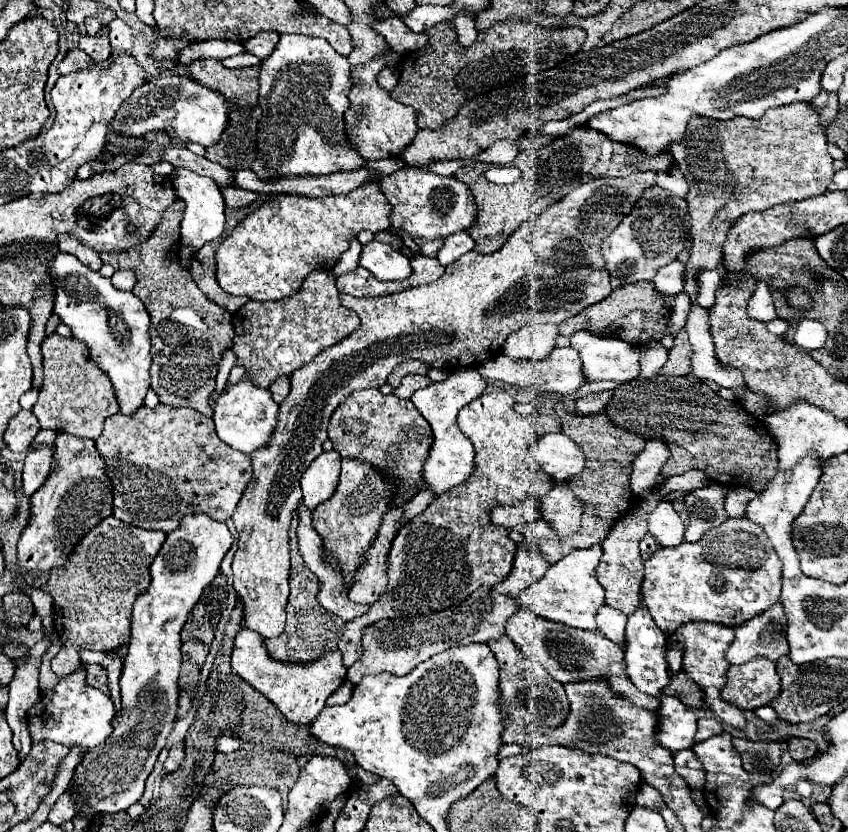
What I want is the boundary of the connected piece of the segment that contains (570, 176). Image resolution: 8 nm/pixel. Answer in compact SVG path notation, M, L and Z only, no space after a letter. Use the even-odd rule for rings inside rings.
M578 128L572 134L554 140L552 144L540 148L540 150L524 150L516 156L512 166L520 168L520 178L510 186L496 186L486 180L484 172L488 168L486 162L468 162L462 166L454 178L464 182L470 192L474 194L478 216L476 222L466 230L474 240L474 250L492 254L504 246L508 236L530 218L530 214L542 214L550 204L562 200L570 190L574 190L578 184L584 184L588 180L596 178L610 178L610 176L628 176L632 172L646 172L646 170L668 170L672 166L672 156L668 152L660 156L644 156L640 150L612 142L602 132L596 132L592 128Z

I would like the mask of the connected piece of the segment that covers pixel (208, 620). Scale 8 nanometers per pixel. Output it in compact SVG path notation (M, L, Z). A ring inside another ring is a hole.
M218 574L218 578L214 578L210 582L210 586L204 590L200 600L188 614L188 620L182 628L182 640L186 642L190 638L196 638L210 646L214 640L214 630L216 630L226 606L228 606L228 618L230 618L230 612L236 606L236 592L228 584L226 576Z

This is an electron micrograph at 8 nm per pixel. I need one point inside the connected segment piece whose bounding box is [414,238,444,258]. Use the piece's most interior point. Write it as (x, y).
(430, 249)

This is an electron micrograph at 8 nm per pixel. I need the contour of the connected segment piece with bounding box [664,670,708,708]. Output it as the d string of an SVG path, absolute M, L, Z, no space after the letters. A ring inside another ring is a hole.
M684 670L670 678L670 684L664 688L664 694L680 698L688 708L708 708L702 690L684 674Z

